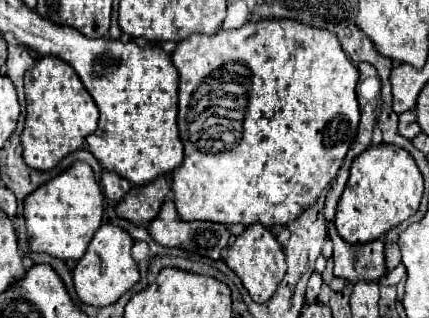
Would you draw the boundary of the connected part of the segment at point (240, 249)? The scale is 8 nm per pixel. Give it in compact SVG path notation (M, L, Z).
M251 224L245 228L245 232L241 236L235 238L233 246L227 252L225 258L227 266L241 278L243 286L247 288L247 292L251 294L251 298L255 302L265 302L273 296L273 292L277 290L279 282L285 276L285 254L283 254L283 246L277 242L277 238L261 224Z

